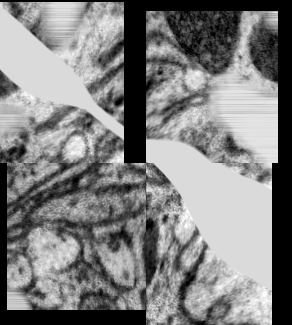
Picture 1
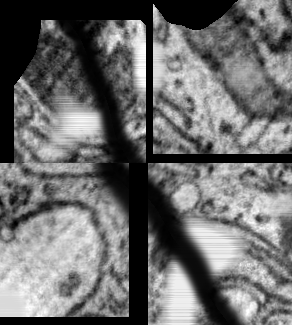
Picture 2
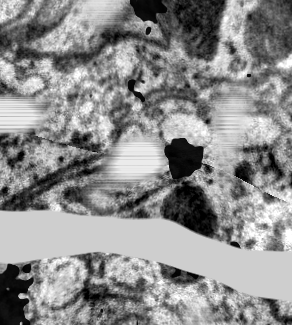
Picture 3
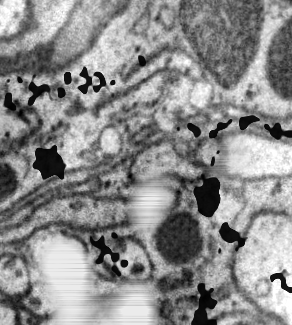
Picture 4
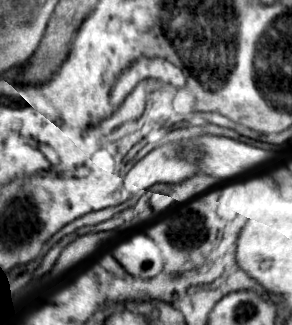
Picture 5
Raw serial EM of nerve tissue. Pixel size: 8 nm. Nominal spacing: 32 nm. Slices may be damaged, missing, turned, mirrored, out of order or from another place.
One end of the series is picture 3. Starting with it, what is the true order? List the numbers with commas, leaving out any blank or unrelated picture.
3, 1, 4, 5, 2

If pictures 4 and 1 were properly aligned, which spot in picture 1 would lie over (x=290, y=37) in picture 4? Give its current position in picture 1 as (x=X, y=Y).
(x=268, y=29)

